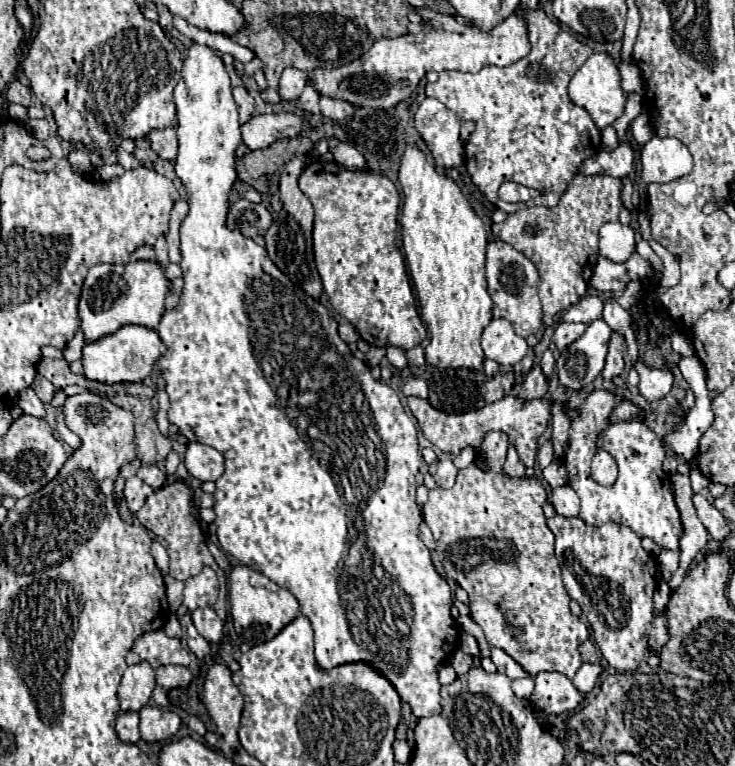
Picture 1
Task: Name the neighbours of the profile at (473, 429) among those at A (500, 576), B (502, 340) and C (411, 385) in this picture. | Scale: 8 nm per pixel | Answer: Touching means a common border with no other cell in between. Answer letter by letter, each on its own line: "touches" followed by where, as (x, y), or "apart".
A: touches (492, 432)
B: apart
C: touches (417, 397)

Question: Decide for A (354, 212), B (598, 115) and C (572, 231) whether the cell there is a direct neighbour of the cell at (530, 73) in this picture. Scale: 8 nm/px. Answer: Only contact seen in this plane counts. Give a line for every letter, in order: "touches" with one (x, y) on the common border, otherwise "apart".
A: apart
B: touches (579, 105)
C: touches (545, 205)

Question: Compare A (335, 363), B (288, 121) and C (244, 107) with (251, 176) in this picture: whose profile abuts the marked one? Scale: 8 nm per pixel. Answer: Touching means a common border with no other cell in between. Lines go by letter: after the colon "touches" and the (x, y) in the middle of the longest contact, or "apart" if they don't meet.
A: touches (235, 169)
B: touches (275, 141)
C: apart

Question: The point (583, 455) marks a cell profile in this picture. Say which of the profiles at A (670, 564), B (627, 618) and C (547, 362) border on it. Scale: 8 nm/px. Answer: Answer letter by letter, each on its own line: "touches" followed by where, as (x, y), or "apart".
A: touches (670, 548)
B: touches (611, 521)
C: apart

